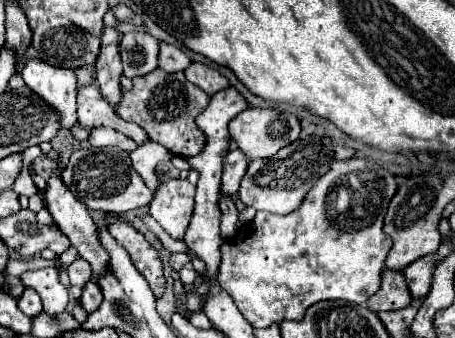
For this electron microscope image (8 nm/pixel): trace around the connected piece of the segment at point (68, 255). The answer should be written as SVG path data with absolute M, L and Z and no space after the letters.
M71 247L71 251L65 251L61 257L59 257L59 263L57 263L57 269L59 269L59 279L65 283L65 287L69 287L69 277L67 277L67 265L73 263L77 259L77 251L75 247Z

